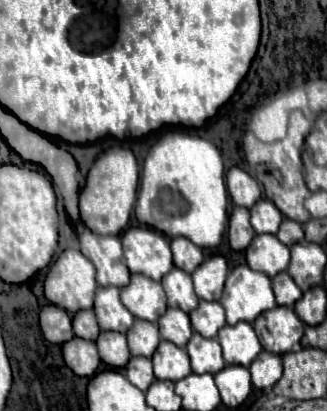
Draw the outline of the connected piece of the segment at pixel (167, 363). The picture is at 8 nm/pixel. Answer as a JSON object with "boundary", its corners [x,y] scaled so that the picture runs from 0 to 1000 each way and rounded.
{"boundary":[[[495,830],[489,835],[489,844],[465,864],[465,883],[471,883],[477,922],[544,927],[563,912],[587,908],[575,859],[557,844],[520,835],[520,830]]]}

